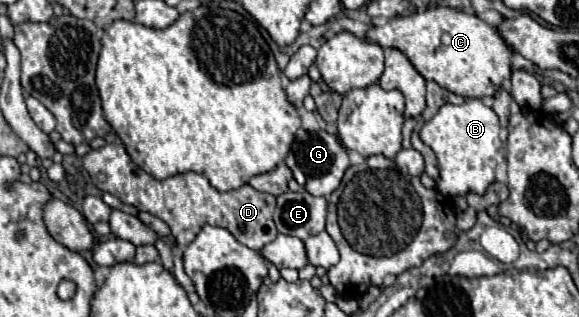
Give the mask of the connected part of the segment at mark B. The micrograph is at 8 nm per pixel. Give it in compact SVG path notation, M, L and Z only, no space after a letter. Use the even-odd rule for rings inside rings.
M466 99L462 105L442 105L440 111L422 125L420 139L436 153L440 171L436 189L442 195L486 193L486 189L496 181L496 167L506 155L500 139L498 115L480 99Z

